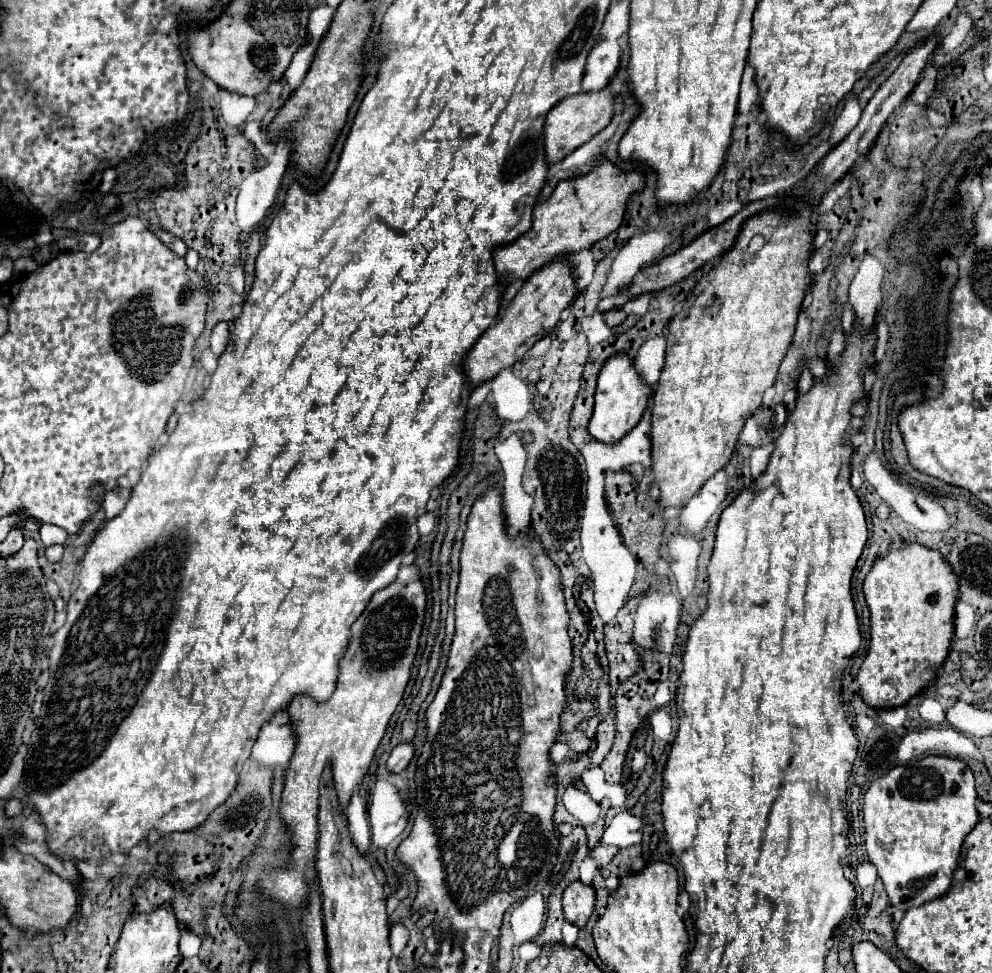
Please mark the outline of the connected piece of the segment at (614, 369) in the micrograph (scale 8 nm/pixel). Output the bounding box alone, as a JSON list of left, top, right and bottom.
[588,352,652,444]

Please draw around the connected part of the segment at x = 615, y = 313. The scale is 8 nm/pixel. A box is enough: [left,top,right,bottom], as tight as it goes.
[604,310,626,326]

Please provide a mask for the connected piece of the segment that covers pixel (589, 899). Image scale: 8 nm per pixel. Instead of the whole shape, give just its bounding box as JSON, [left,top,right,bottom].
[562,880,594,928]

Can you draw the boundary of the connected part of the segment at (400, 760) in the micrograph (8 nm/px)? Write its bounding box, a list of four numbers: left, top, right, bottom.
[388,742,414,774]

